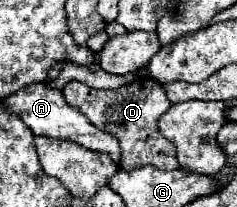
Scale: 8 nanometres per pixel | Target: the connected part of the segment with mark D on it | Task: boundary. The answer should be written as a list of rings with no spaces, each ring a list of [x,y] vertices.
[[[139,76],[127,86],[121,86],[117,90],[95,90],[89,88],[83,82],[69,82],[61,90],[69,106],[75,106],[81,114],[85,114],[99,130],[113,134],[121,142],[121,152],[123,152],[123,164],[119,164],[121,170],[131,170],[131,168],[141,168],[145,164],[151,164],[155,168],[179,168],[177,158],[175,158],[175,146],[161,136],[157,128],[157,120],[171,102],[167,100],[163,86],[155,80],[147,80],[147,76]]]

